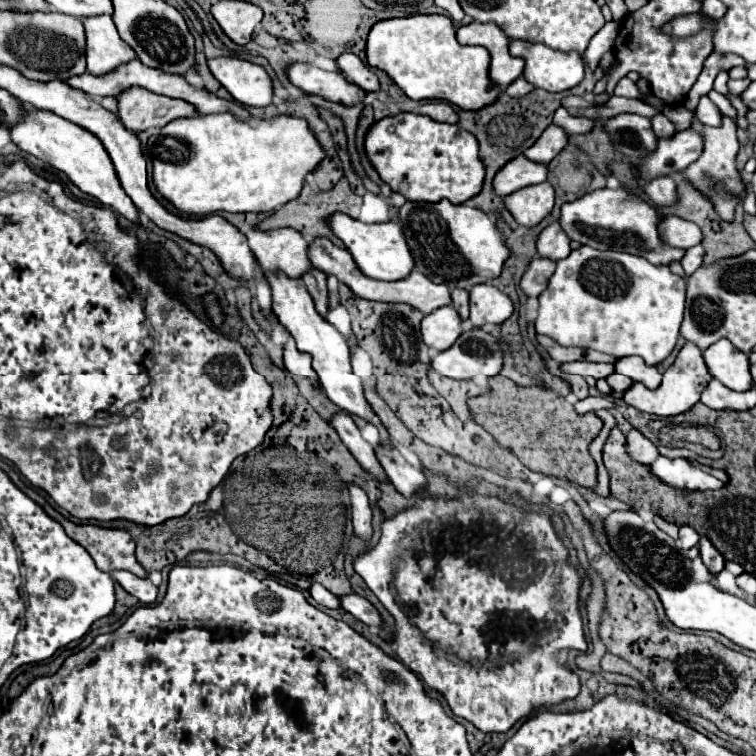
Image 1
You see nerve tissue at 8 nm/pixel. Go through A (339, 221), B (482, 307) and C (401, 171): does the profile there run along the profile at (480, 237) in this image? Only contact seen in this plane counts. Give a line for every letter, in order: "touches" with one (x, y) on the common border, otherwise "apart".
A: touches (407, 242)
B: touches (479, 284)
C: touches (438, 202)

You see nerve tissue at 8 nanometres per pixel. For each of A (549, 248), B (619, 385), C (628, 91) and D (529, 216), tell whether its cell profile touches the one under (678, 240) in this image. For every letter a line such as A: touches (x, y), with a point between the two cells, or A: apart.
A: apart
B: apart
C: apart
D: apart

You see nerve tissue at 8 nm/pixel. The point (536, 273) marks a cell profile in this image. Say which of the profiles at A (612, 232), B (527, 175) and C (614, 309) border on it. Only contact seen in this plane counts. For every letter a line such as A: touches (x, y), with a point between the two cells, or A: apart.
A: apart
B: apart
C: touches (549, 279)

